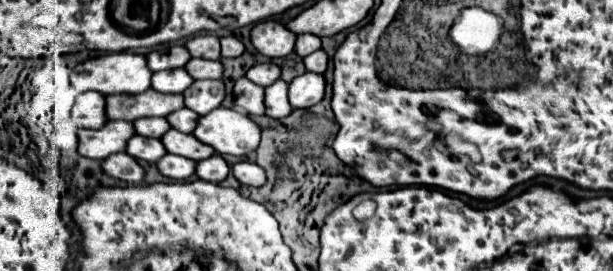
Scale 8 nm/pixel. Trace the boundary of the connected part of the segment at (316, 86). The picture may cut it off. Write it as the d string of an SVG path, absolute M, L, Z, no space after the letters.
M306 72L298 78L294 78L288 86L288 100L292 108L298 110L308 110L312 106L316 106L322 98L324 98L324 76L322 74L312 74Z

